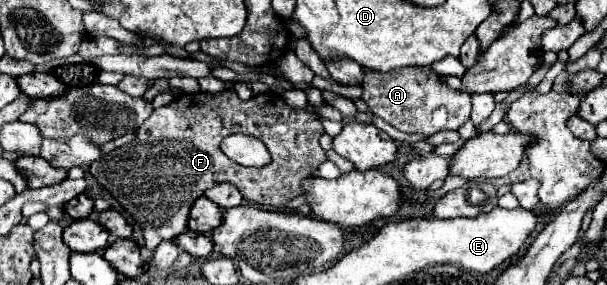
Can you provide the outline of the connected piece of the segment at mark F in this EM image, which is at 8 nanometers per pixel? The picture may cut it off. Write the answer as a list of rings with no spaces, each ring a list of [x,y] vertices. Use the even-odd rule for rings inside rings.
[[[226,90],[216,96],[210,96],[204,92],[184,94],[184,96],[178,96],[172,104],[164,108],[156,108],[138,128],[138,134],[132,142],[112,150],[110,154],[104,154],[96,162],[86,164],[84,172],[90,172],[122,204],[122,208],[142,228],[146,246],[154,250],[162,240],[170,240],[186,232],[186,220],[194,200],[202,196],[204,190],[212,188],[218,182],[230,182],[240,190],[240,194],[246,200],[264,204],[264,206],[274,206],[274,208],[282,208],[288,200],[300,196],[302,180],[316,176],[318,164],[326,160],[324,150],[318,144],[318,138],[322,132],[324,132],[322,124],[312,114],[308,114],[306,110],[290,108],[284,102],[284,98],[276,92],[258,94],[248,102],[242,102],[234,90]],[[238,132],[256,136],[270,152],[272,162],[262,168],[248,168],[234,160],[228,160],[228,156],[220,150],[220,142],[226,136],[238,134]]]

